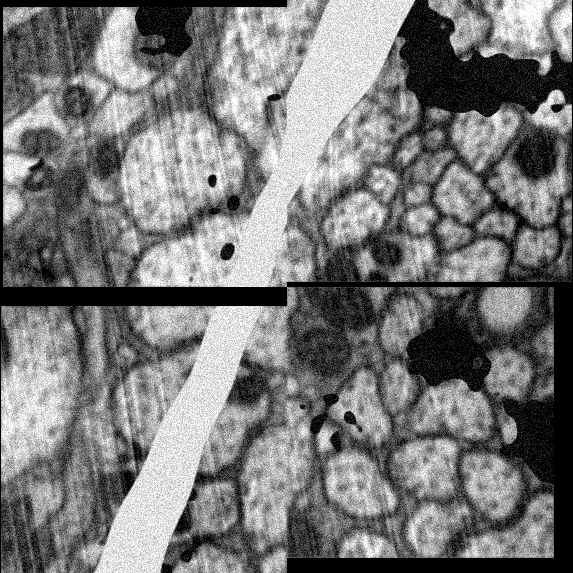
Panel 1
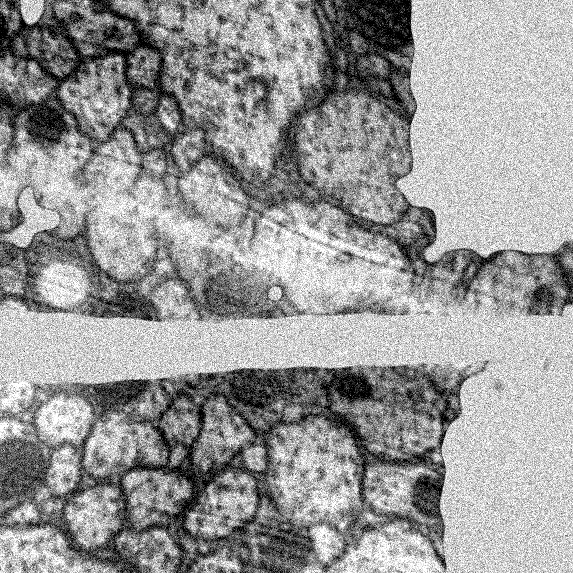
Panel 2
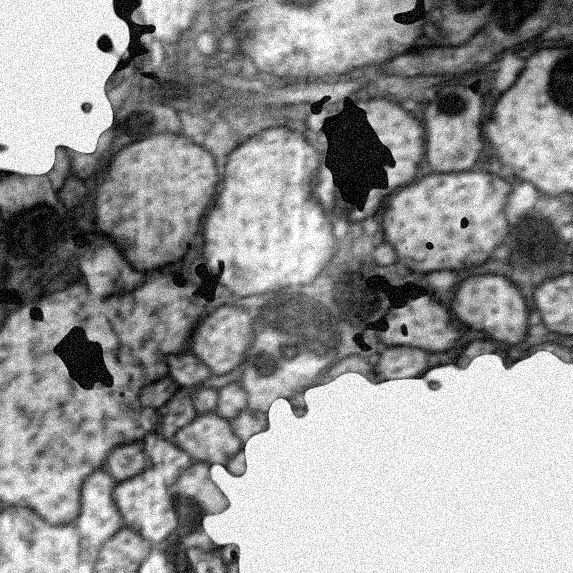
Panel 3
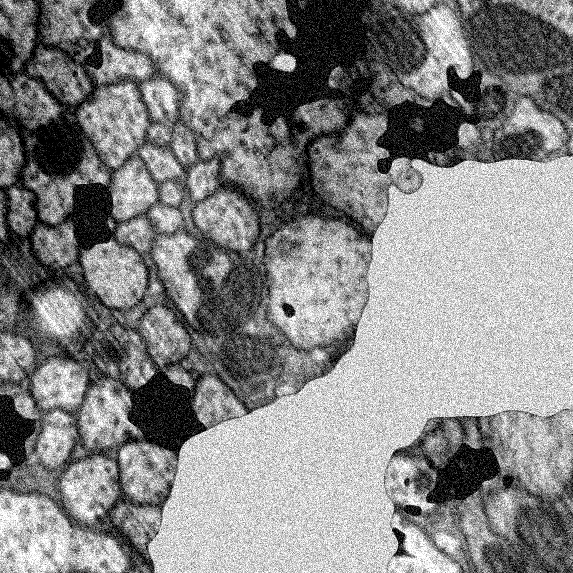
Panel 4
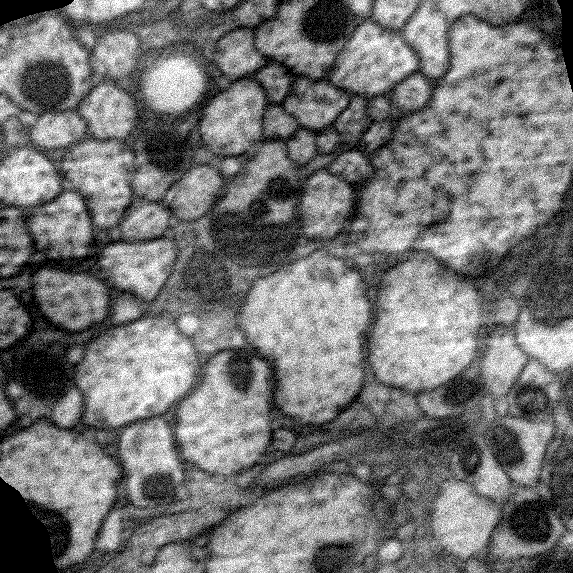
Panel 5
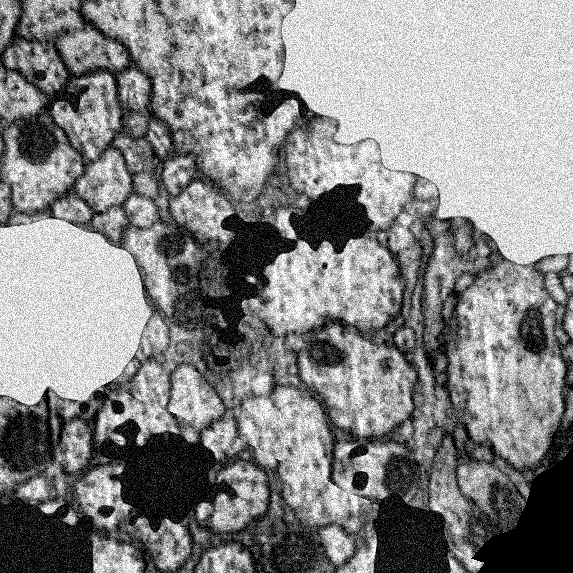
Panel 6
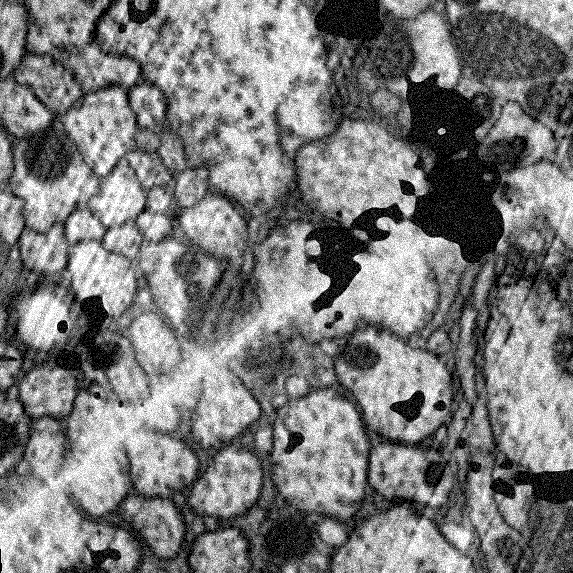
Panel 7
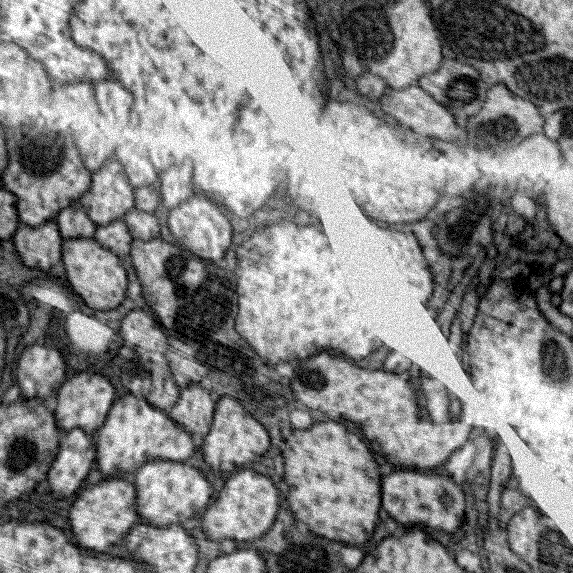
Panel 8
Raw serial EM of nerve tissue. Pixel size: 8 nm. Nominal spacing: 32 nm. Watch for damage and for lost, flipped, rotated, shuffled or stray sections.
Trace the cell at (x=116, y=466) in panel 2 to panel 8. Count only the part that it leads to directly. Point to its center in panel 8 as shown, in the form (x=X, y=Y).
(x=132, y=433)

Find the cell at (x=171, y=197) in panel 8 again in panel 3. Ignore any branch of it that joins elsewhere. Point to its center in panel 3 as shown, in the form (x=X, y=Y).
(x=185, y=369)

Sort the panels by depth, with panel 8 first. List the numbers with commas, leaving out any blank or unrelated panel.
8, 4, 7, 3, 5, 1, 6, 2

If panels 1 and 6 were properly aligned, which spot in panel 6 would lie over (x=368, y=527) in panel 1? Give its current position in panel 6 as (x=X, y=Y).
(x=225, y=541)

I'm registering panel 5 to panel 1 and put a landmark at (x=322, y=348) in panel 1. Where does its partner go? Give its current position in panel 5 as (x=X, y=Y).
(x=209, y=278)

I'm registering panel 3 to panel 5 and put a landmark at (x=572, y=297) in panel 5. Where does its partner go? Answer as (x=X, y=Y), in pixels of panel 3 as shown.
(x=18, y=227)

